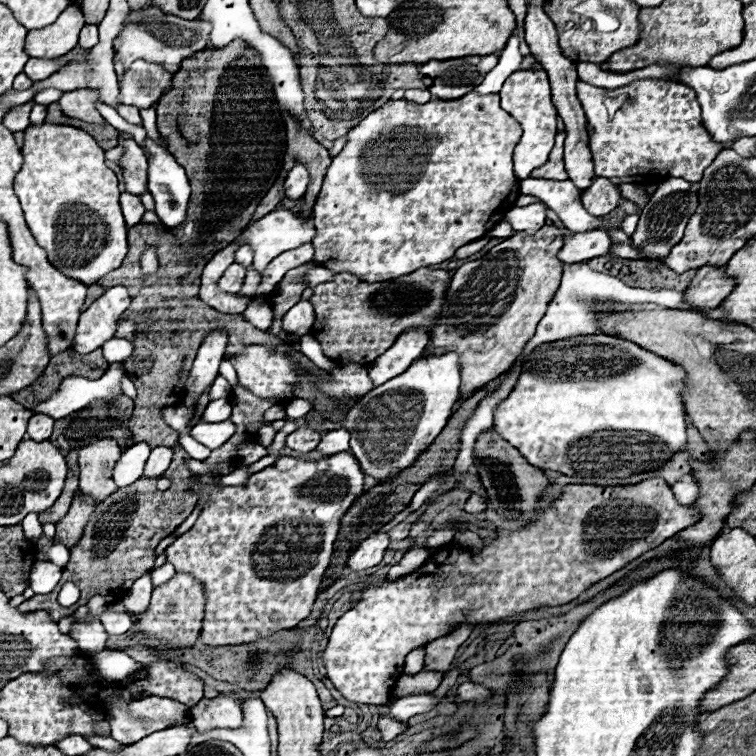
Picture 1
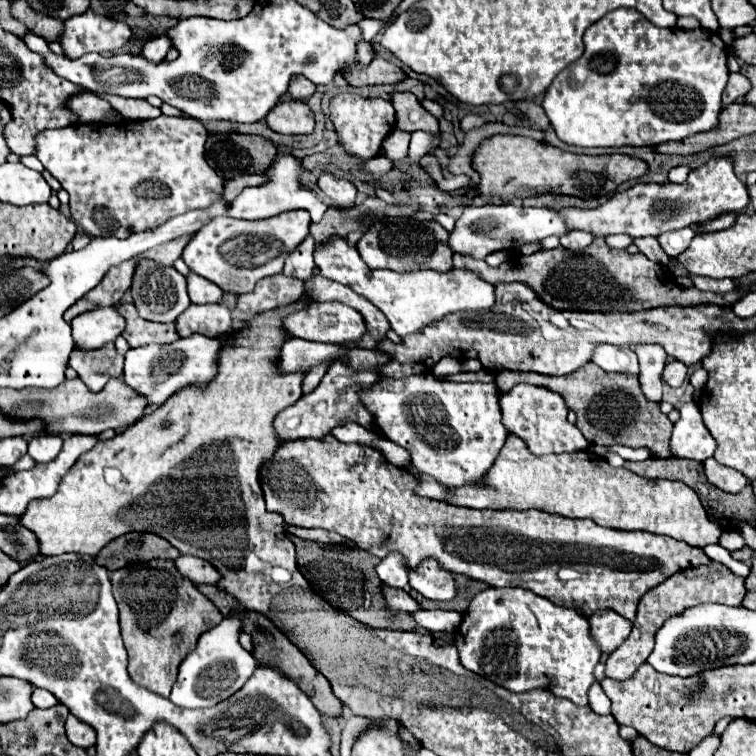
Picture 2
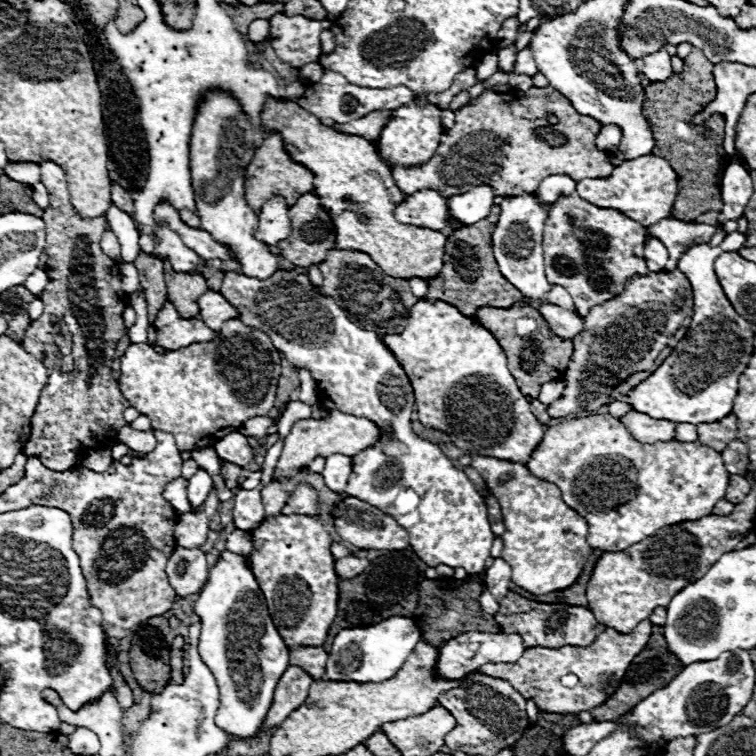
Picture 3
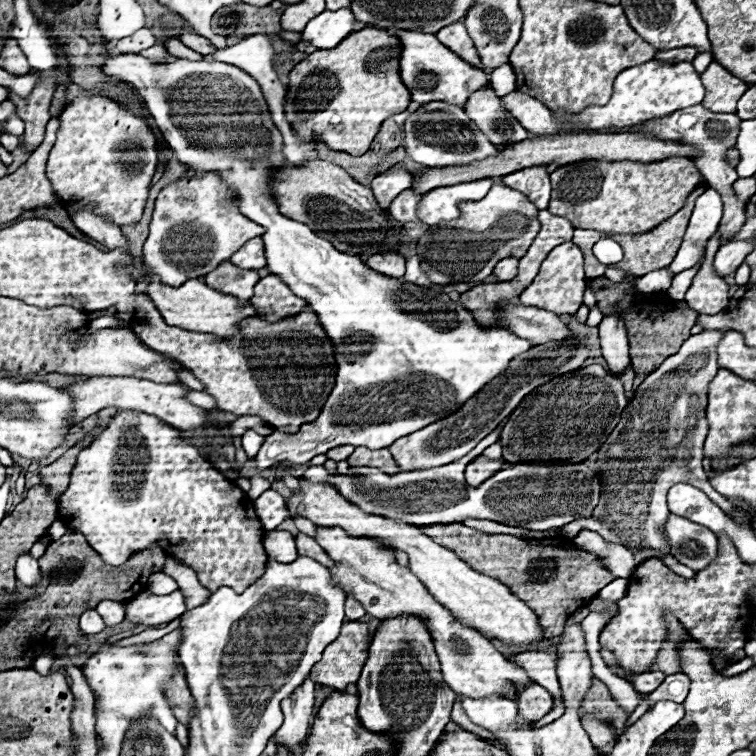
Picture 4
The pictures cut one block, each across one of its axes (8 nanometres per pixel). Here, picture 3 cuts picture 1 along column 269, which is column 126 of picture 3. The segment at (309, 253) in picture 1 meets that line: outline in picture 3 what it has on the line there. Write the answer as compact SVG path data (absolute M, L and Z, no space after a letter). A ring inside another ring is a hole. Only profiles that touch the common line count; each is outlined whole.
M120 264L120 280L122 280L122 284L124 284L122 290L124 290L128 296L140 288L138 272L136 272L134 264Z

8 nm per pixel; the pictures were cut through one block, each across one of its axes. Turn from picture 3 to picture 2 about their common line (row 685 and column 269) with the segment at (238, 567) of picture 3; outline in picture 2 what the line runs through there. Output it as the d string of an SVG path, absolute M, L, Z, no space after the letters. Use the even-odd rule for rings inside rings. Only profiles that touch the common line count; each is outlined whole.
M292 210L278 214L276 218L264 218L256 222L218 216L190 238L182 260L194 274L214 282L224 292L244 294L250 292L258 280L280 274L288 254L294 252L308 234L310 214L306 210Z

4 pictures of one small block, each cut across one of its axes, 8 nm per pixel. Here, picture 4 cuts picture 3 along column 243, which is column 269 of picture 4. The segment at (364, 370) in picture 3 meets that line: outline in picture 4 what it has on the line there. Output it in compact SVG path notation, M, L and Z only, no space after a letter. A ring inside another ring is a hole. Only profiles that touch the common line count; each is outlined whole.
M270 274L266 278L260 278L254 286L252 304L262 320L274 322L300 314L306 306L306 300L298 298L278 276Z

